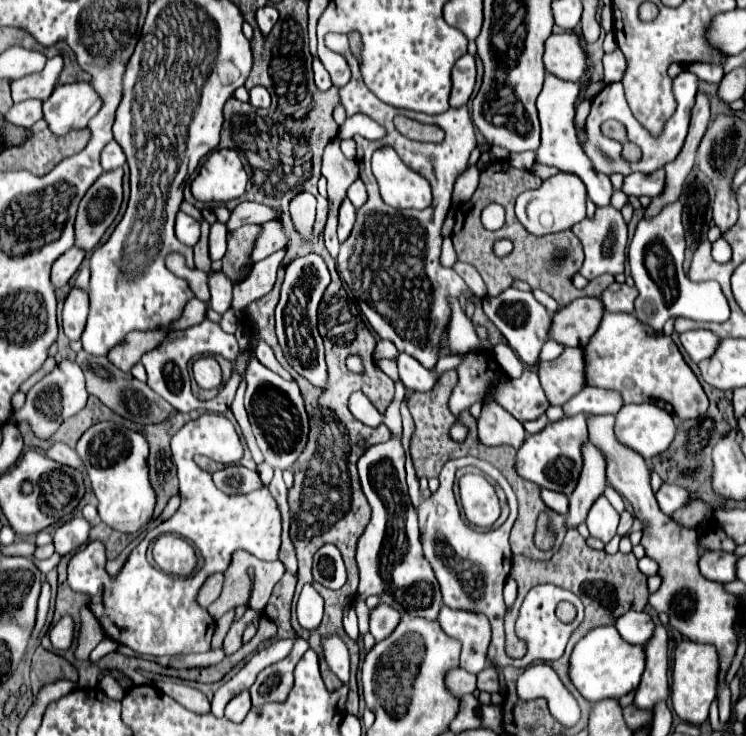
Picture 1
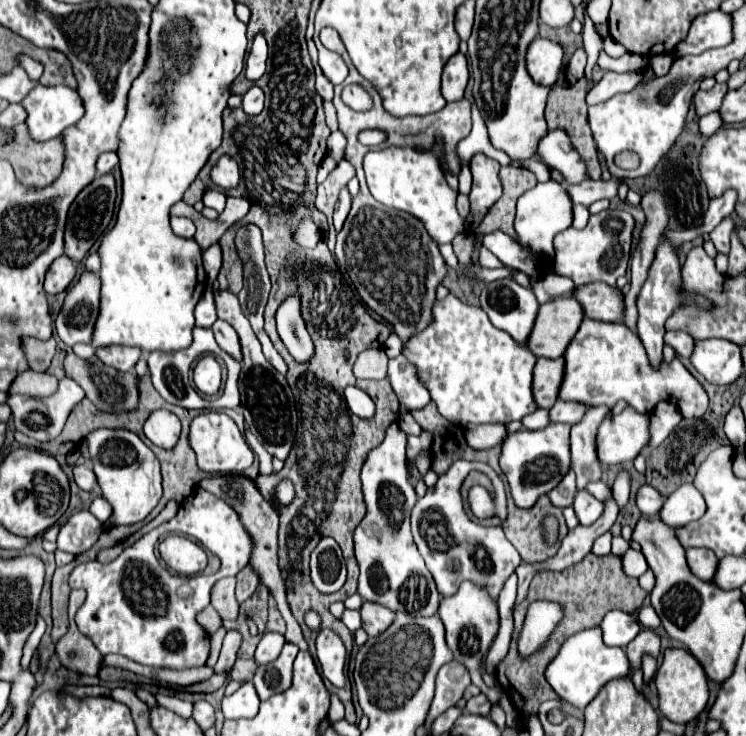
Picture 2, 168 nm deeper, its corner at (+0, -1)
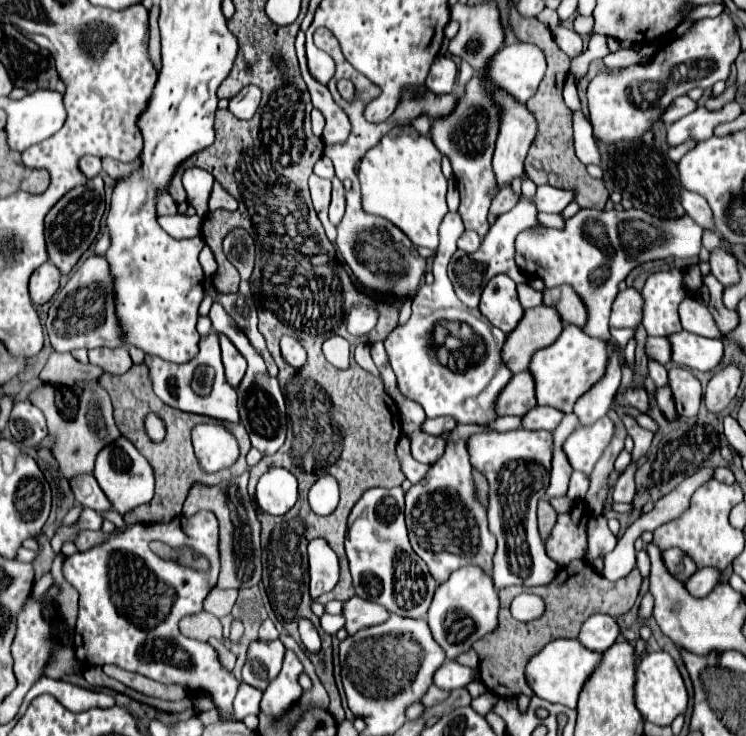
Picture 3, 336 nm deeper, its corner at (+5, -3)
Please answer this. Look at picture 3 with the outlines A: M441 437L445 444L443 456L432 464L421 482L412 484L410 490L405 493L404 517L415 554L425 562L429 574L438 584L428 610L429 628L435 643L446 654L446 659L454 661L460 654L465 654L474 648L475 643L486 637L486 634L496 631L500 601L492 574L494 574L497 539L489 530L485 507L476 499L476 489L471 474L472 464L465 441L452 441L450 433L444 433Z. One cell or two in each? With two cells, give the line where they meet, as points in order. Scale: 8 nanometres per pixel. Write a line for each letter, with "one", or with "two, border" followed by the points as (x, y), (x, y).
A: two, border (491, 577), (476, 565), (467, 565), (456, 569), (443, 583), (438, 585)

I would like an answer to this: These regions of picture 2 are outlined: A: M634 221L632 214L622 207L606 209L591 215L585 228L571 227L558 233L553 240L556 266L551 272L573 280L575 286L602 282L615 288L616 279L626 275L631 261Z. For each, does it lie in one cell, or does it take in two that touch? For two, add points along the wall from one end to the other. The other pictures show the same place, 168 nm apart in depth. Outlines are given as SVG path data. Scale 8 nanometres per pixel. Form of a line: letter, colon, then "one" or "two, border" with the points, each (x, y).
A: one

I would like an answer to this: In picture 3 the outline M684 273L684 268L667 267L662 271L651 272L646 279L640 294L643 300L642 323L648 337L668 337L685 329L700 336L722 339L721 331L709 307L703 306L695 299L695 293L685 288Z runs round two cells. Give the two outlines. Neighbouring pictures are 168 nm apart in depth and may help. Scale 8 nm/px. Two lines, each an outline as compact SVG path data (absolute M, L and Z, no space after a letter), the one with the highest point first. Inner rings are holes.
M665 268L662 271L651 272L645 286L640 291L643 300L642 323L648 337L671 336L671 334L682 332L678 309L687 298L694 298L695 293L685 288L683 282L684 268Z
M695 297L681 302L678 309L681 327L704 337L722 339L721 331L708 306L703 306Z

